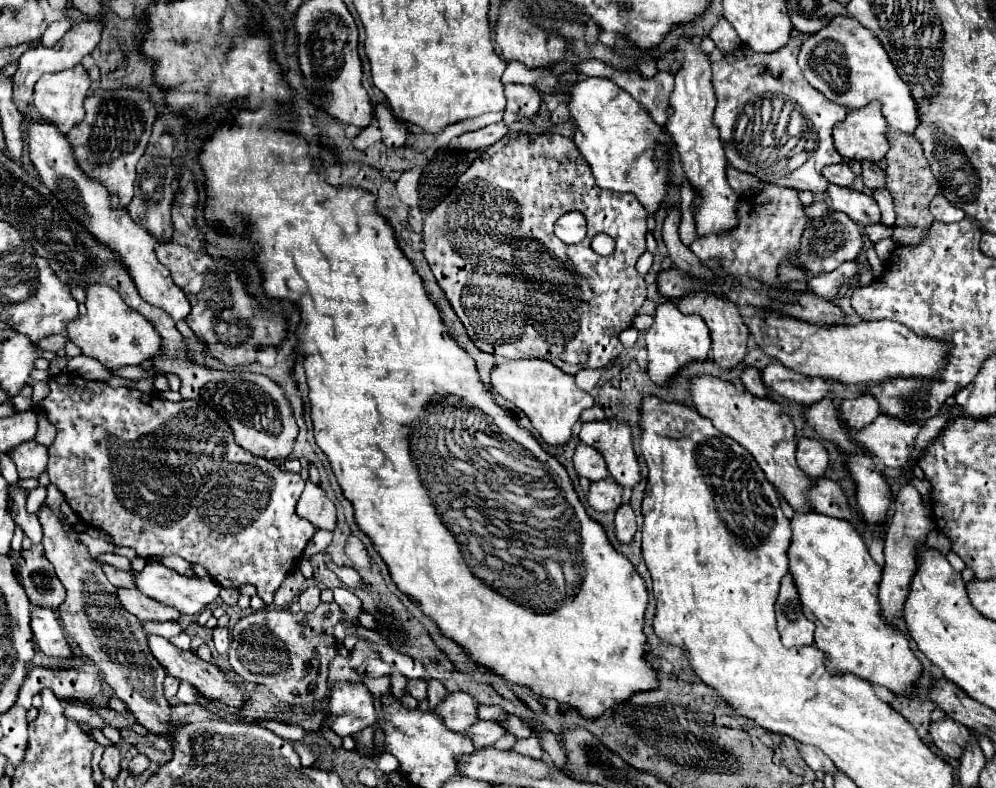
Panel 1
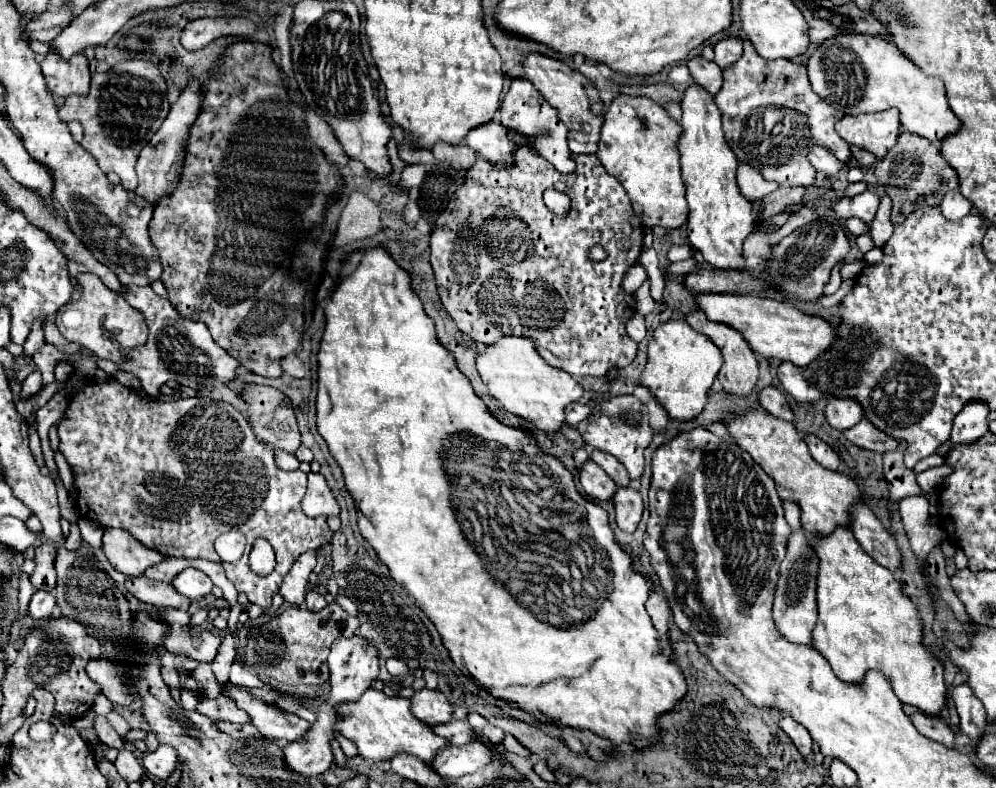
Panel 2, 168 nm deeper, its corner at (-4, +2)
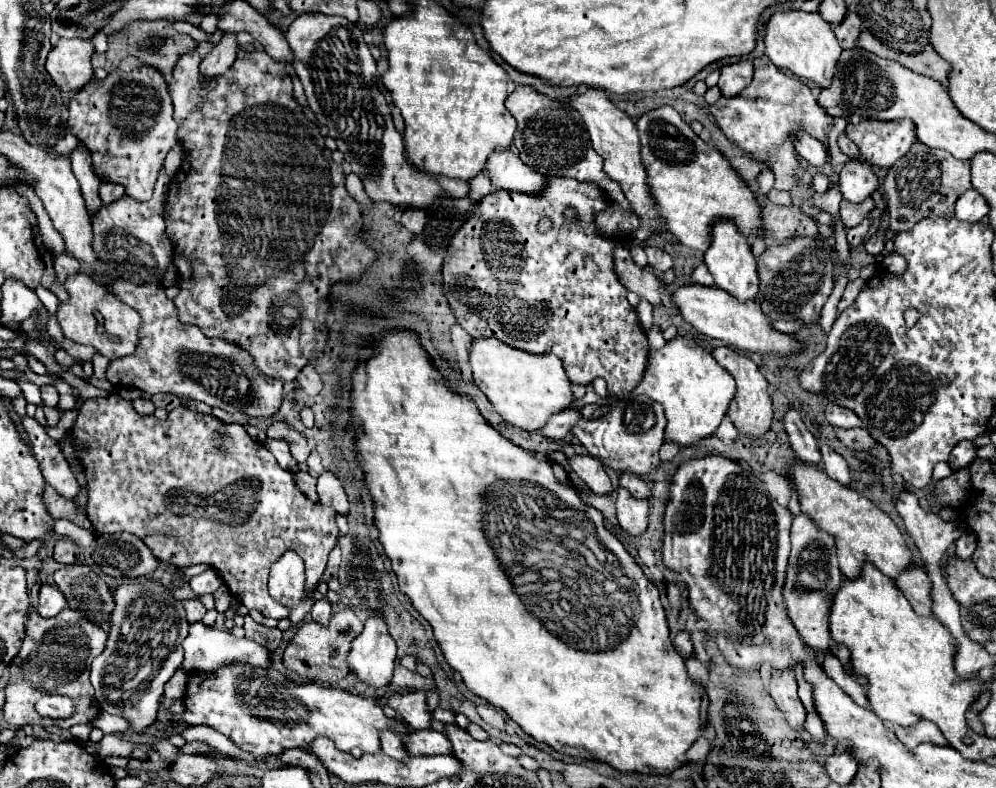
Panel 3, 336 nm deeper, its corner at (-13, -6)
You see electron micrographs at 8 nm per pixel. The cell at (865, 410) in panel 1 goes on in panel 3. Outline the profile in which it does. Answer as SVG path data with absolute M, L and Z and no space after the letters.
M832 403L826 405L826 421L832 427L840 427L840 429L852 429L852 427L860 425L860 419L858 419L858 415L854 415L854 411L832 405Z

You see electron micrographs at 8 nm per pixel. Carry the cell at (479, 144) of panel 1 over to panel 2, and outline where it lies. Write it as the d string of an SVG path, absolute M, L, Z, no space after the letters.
M497 121L469 131L467 145L487 161L493 161L493 165L513 165L513 139L509 139L509 131Z

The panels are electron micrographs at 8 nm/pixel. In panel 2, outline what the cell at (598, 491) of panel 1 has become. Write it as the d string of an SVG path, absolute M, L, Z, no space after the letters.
M591 459L579 469L579 481L585 493L593 499L611 499L617 489L613 479L609 479L609 475L605 475L605 471L601 471Z

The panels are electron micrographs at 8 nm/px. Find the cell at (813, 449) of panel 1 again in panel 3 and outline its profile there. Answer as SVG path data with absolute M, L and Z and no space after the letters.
M828 445L820 447L822 451L822 467L828 473L828 477L832 477L834 481L848 485L850 483L850 473L848 473L848 463L844 461L844 457L840 457L834 449L830 449Z

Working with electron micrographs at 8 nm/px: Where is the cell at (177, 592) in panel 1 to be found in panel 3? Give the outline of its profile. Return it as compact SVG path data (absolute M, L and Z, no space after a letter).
M208 569L208 571L204 571L204 573L200 573L200 575L190 579L190 587L198 595L202 595L202 593L214 593L222 583L224 583L222 577L214 569Z

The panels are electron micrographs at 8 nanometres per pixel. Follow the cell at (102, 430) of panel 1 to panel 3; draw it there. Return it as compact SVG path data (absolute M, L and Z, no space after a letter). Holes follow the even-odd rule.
M112 393L110 397L106 399L88 399L82 407L80 407L80 413L78 413L78 419L72 427L72 439L74 443L82 443L84 449L78 451L80 459L82 459L82 465L84 465L84 473L86 473L86 479L88 479L88 491L90 491L90 499L88 499L88 505L86 505L86 515L88 519L92 521L94 525L94 531L96 533L122 533L122 531L128 531L144 541L152 539L152 537L166 537L166 539L172 539L176 541L178 547L158 547L154 549L156 555L160 559L164 559L164 563L172 563L172 567L176 569L186 569L190 565L196 565L196 563L206 563L210 565L214 571L220 573L220 577L226 581L228 589L232 591L234 597L238 597L238 601L242 605L246 605L248 609L256 609L260 611L264 617L272 617L272 619L282 619L282 617L288 617L288 609L280 603L276 603L270 595L268 595L268 573L270 573L270 567L272 563L276 563L288 549L294 549L302 559L304 559L304 565L306 565L306 573L308 573L308 591L314 591L322 573L324 573L324 567L326 567L326 561L328 561L328 555L330 551L336 547L338 543L338 527L336 527L336 511L332 507L320 507L320 503L314 503L310 501L294 483L294 477L284 471L278 461L274 459L274 455L262 445L262 443L256 443L244 425L240 423L224 423L220 419L216 419L214 415L202 415L202 413L194 413L194 411L188 411L188 409L172 409L168 413L168 417L164 421L156 419L154 415L138 415L134 405L126 399L122 399L120 395ZM178 549L180 549L180 565L174 565L174 557L178 557Z

